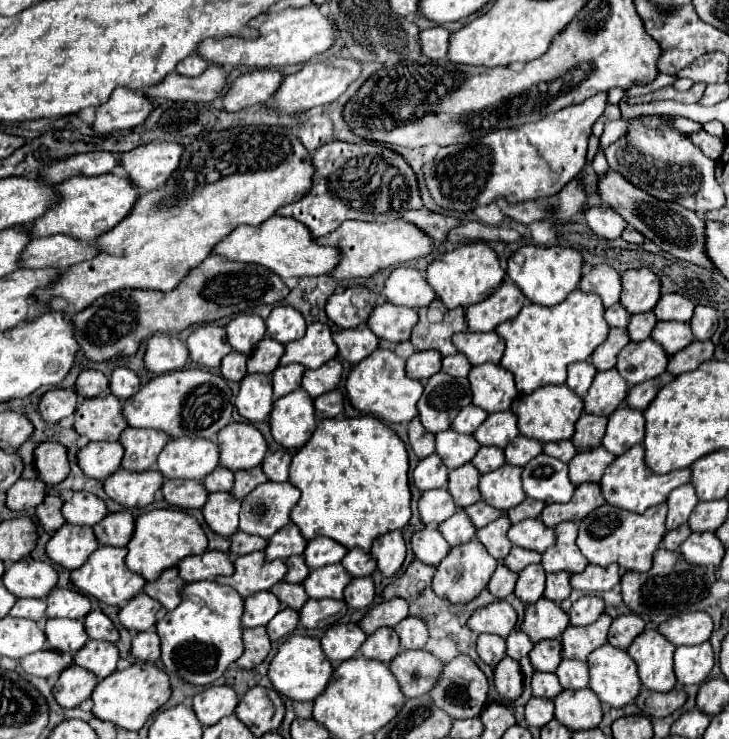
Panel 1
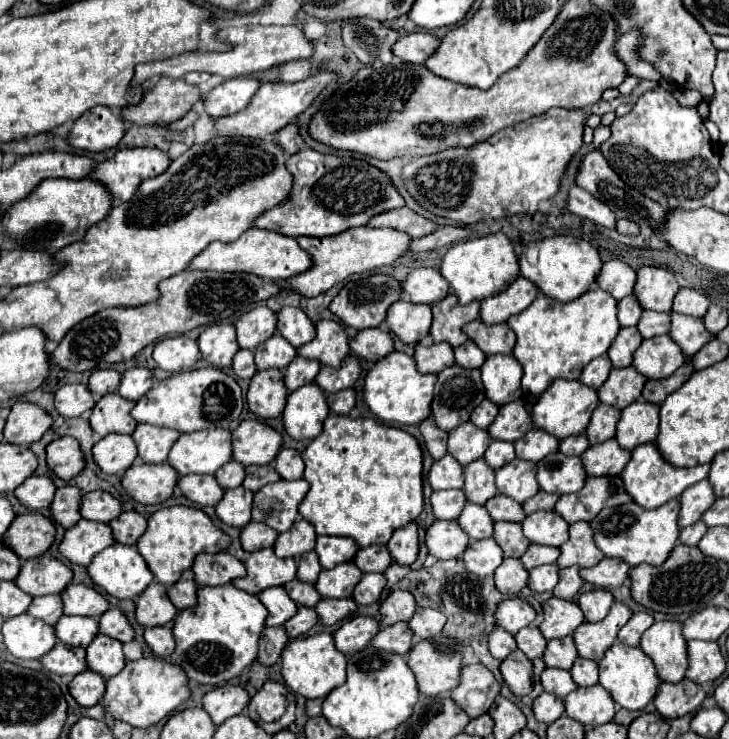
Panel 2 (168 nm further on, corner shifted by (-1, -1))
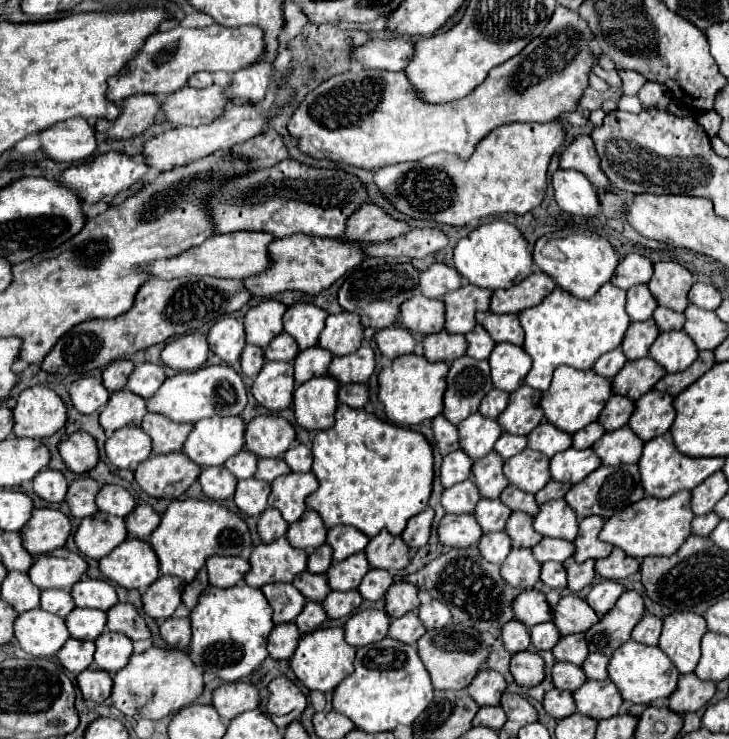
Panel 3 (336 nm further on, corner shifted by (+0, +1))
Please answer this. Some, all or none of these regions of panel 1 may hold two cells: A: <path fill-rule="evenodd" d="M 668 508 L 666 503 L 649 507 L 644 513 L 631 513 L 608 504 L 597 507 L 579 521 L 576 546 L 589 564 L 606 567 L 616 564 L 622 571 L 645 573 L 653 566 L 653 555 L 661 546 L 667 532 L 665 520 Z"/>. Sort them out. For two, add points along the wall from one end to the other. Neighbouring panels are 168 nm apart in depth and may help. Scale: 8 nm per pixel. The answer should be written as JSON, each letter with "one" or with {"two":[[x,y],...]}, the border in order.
{"A":"one"}

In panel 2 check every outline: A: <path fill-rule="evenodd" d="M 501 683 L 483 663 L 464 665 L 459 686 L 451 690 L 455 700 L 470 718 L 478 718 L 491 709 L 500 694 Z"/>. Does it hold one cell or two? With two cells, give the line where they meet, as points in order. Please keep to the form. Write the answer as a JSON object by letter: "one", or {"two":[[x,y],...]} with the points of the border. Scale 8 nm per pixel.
{"A":"one"}

